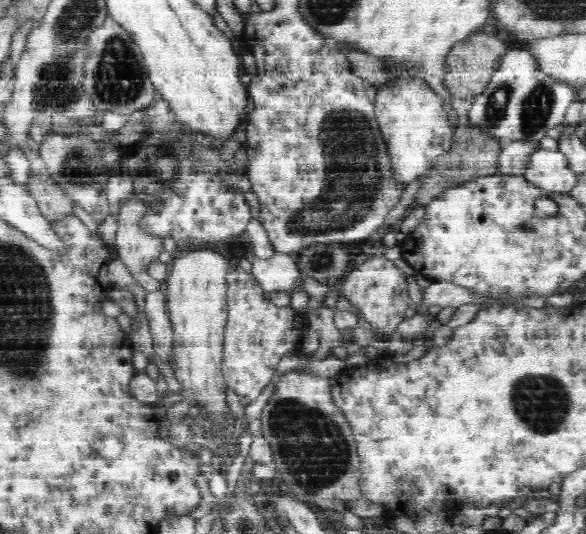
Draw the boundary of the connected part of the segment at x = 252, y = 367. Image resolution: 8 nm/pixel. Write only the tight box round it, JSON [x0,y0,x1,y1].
[222,264,310,407]

